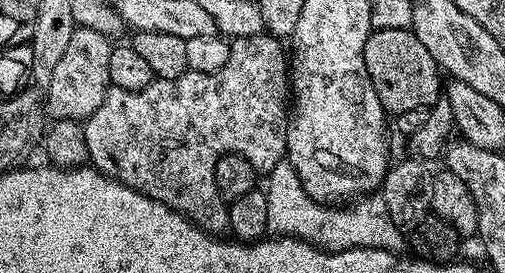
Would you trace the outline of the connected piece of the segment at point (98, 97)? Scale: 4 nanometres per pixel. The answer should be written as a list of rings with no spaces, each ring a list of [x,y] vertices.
[[[78,26],[68,40],[68,49],[52,71],[52,80],[44,88],[44,109],[51,119],[67,118],[82,122],[104,104],[104,96],[112,89],[108,76],[108,56],[112,49],[109,37],[87,26]]]

